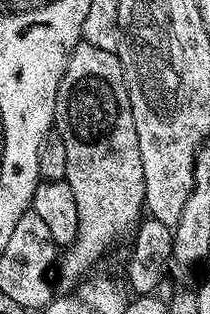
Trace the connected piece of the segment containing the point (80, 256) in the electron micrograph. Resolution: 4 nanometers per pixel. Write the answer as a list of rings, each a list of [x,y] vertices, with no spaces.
[[[79,43],[68,59],[68,67],[56,91],[56,111],[53,128],[64,143],[68,155],[66,182],[72,187],[76,228],[74,242],[61,254],[62,277],[66,281],[78,283],[95,268],[94,265],[110,247],[122,236],[133,234],[136,226],[143,220],[146,192],[144,191],[144,167],[140,163],[140,143],[136,139],[136,123],[132,123],[132,107],[126,90],[124,71],[117,53],[100,51]]]

